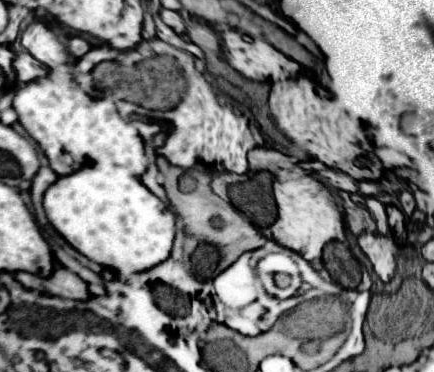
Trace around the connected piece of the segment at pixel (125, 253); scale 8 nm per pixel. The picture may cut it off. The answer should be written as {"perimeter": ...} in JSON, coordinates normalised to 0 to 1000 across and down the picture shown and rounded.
{"perimeter":[[[198,446],[157,473],[138,473],[106,516],[101,516],[101,570],[115,602],[129,613],[147,645],[207,694],[221,710],[249,720],[290,720],[300,731],[332,731],[350,715],[378,704],[392,688],[401,618],[406,618],[406,581],[401,570],[359,532],[313,473],[272,468],[263,457]]]}

